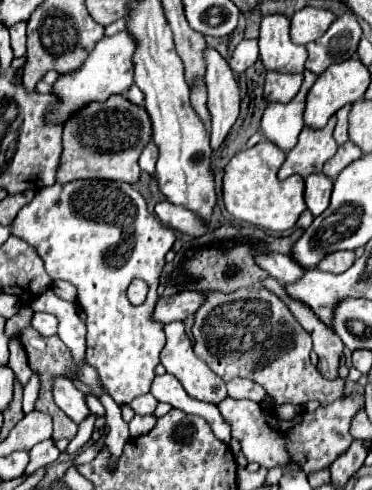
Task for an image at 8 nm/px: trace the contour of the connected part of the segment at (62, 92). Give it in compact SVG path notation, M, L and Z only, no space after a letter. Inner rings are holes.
M120 31L112 37L100 39L96 43L96 47L92 49L92 53L88 55L88 59L84 61L84 65L80 65L80 69L58 75L58 79L50 91L58 103L48 107L46 121L64 125L64 121L68 121L68 117L72 117L72 113L78 113L86 105L90 105L94 101L102 103L110 95L124 95L128 91L128 87L134 83L134 67L132 67L134 47L136 47L136 43L128 31Z

